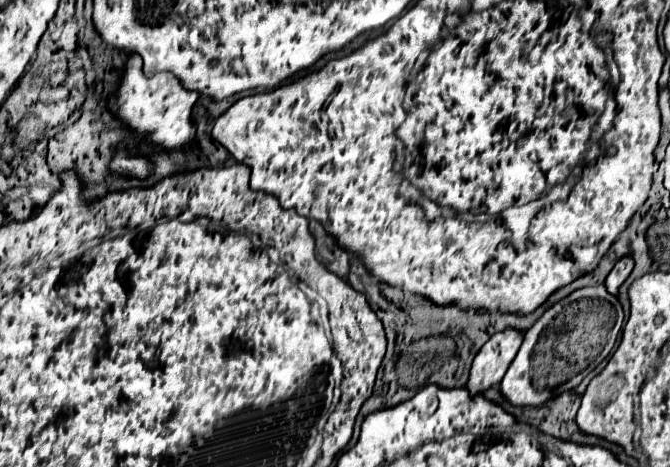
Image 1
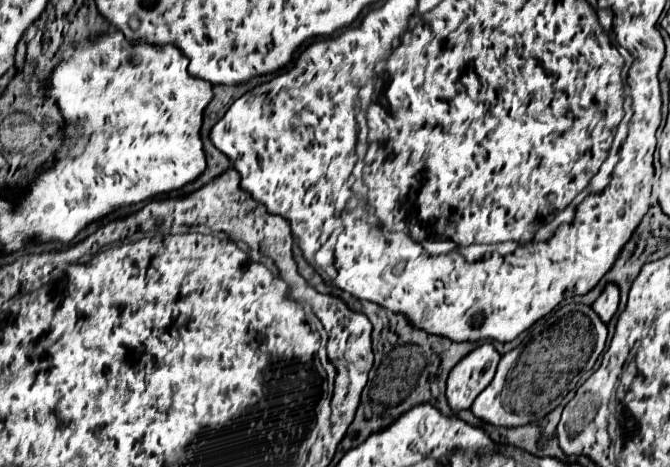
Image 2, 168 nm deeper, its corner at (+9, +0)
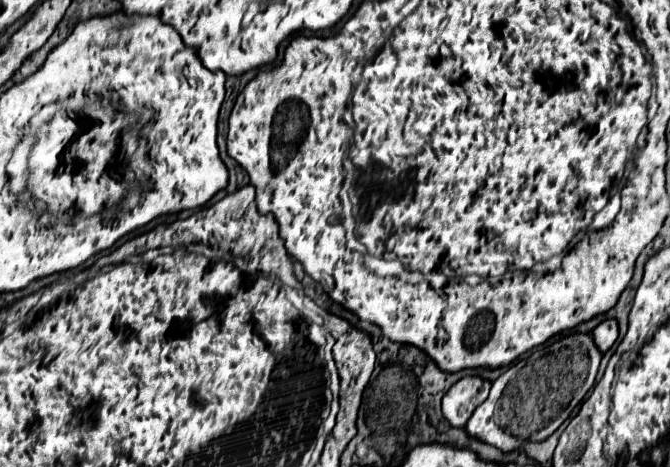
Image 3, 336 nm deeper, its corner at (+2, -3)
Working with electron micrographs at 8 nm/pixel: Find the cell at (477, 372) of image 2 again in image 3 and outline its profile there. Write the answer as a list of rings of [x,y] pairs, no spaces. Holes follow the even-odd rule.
[[[467,376],[455,382],[443,396],[443,416],[449,424],[463,428],[473,410],[485,402],[491,390],[491,382],[481,376]]]

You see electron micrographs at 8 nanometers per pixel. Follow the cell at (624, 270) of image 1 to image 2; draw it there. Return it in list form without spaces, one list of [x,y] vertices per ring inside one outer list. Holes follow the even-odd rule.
[[[606,285],[604,293],[596,299],[592,309],[598,313],[602,323],[608,323],[614,317],[614,313],[618,311],[618,287],[616,285]]]

